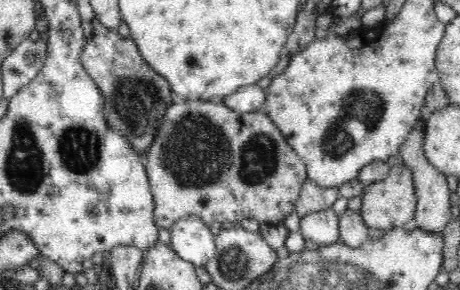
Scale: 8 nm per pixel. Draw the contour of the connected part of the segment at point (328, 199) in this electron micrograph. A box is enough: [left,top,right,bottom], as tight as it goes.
[295,179,340,218]

